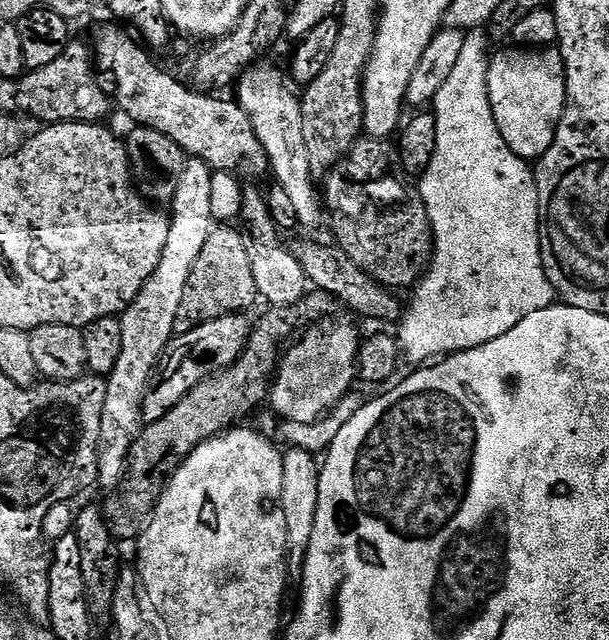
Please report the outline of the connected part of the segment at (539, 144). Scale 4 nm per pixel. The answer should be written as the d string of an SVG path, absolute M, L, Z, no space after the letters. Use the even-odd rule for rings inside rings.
M512 48L501 54L493 53L488 63L488 95L490 108L494 112L494 120L498 124L498 132L502 132L502 140L519 158L539 160L554 144L556 129L564 114L564 105L568 102L566 92L566 76L564 61L556 48Z

